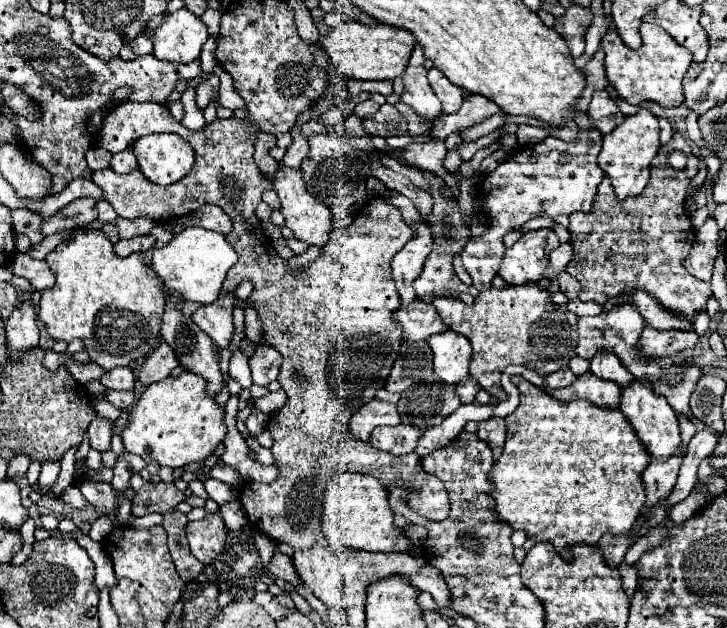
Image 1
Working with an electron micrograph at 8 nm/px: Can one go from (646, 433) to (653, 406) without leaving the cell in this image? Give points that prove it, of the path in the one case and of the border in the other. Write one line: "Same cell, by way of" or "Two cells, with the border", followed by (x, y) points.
Same cell, by way of (639, 419)

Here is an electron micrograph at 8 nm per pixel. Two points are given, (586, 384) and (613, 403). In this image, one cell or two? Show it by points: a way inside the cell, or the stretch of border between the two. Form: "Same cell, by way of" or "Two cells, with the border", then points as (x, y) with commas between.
Same cell, by way of (609, 393)

